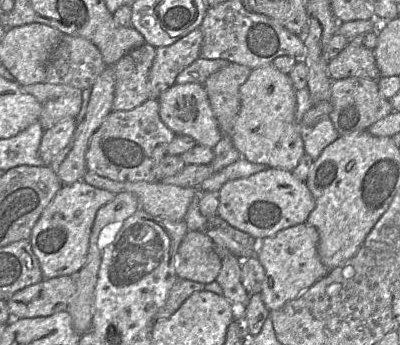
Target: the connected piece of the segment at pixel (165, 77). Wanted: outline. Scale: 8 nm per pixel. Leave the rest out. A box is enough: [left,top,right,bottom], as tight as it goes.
[150,27,202,99]

